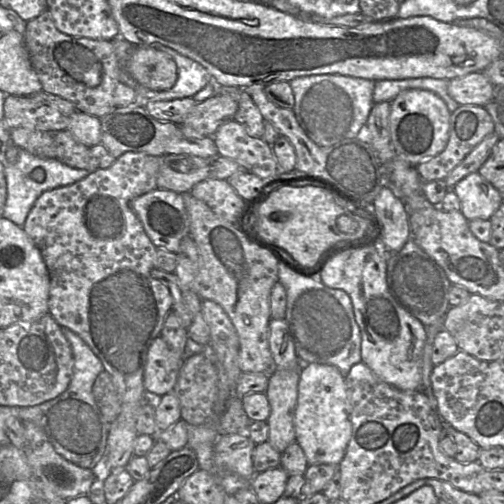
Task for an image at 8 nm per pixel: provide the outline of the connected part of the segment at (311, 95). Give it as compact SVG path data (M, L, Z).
M338 74L300 76L289 82L294 94L292 110L306 135L317 145L332 146L344 139L356 138L367 122L374 104L373 92L375 81Z

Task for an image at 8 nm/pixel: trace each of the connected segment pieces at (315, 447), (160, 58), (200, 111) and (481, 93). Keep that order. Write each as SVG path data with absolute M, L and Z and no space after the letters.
M311 363L300 374L297 405L294 413L296 442L302 448L308 465L342 461L352 435L350 404L345 377L333 365Z
M134 45L128 60L128 72L142 86L164 91L177 81L177 65L174 59L149 45Z
M213 95L198 102L180 127L187 137L213 136L226 121L232 120L238 103L228 95Z
M475 72L448 82L449 95L461 106L485 107L494 97L496 87L482 72Z

